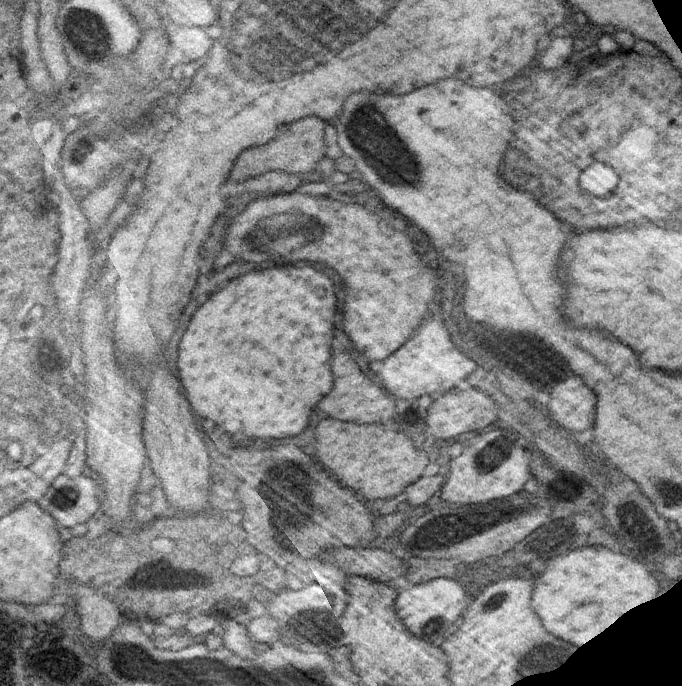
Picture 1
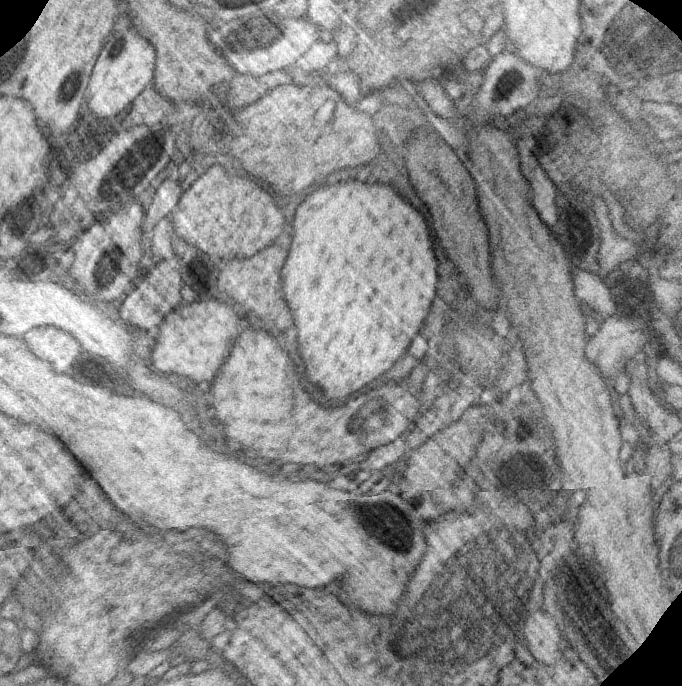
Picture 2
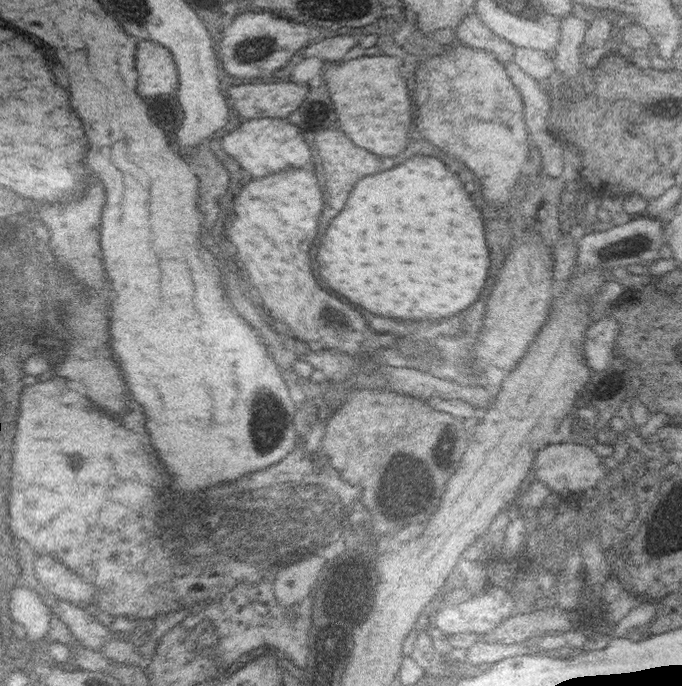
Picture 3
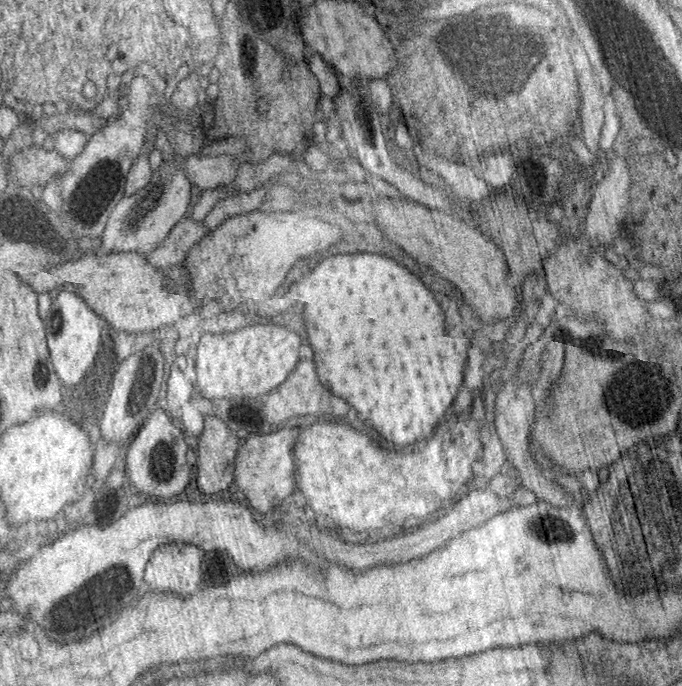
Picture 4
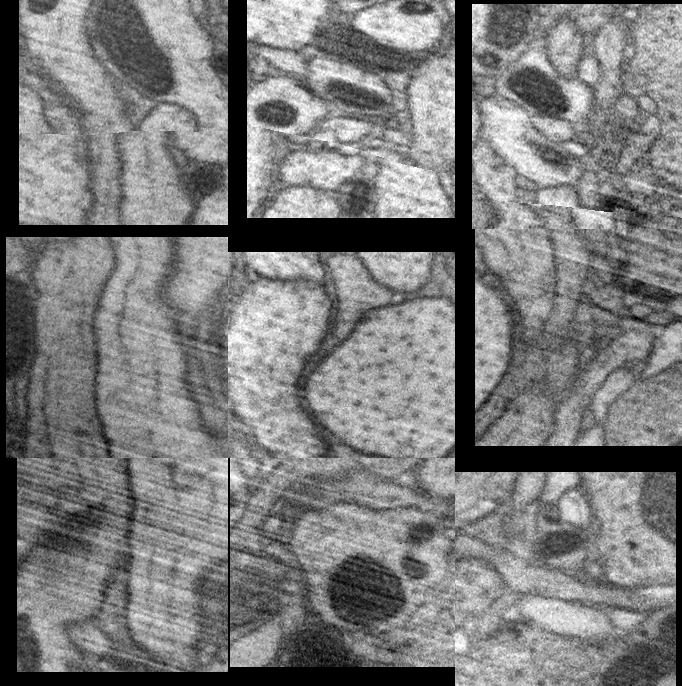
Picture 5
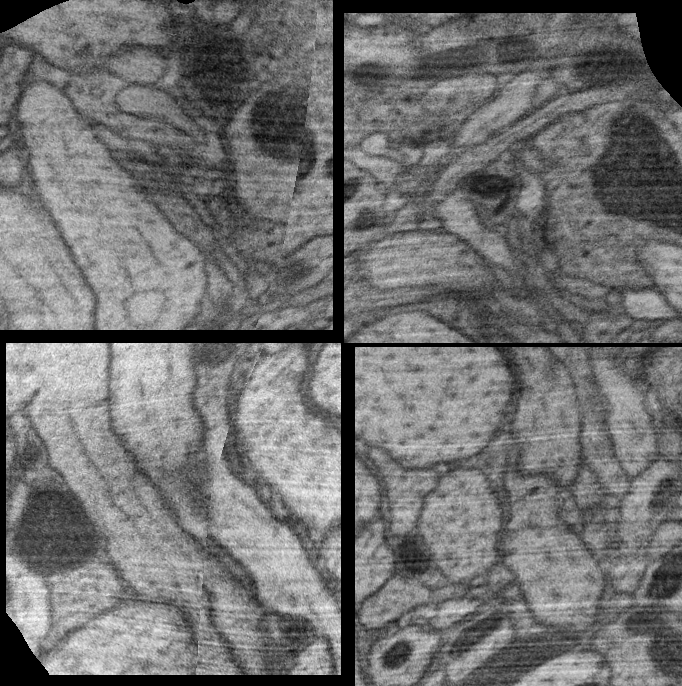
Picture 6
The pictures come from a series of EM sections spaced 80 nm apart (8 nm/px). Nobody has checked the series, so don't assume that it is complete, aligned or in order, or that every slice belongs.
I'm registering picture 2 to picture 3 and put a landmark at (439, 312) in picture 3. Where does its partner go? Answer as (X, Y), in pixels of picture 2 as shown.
(422, 312)

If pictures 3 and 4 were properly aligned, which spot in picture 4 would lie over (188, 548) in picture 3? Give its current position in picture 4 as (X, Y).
(664, 607)

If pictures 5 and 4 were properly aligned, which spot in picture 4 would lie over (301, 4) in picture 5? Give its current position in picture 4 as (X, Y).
(51, 438)

